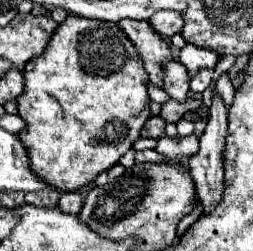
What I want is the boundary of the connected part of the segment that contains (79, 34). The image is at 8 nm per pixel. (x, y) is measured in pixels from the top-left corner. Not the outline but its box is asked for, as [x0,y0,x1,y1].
[17,16,151,192]

